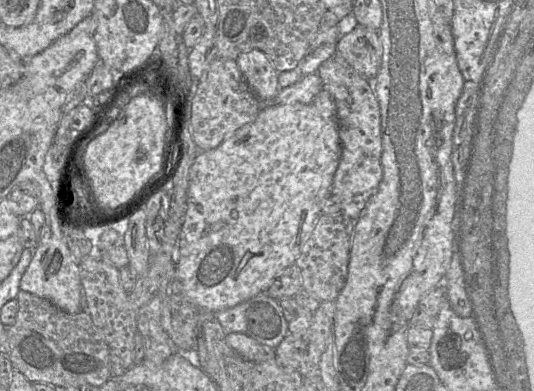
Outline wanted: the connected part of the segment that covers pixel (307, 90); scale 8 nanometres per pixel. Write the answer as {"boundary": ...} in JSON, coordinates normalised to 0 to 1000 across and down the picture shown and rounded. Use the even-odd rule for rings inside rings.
{"boundary":[[[594,187],[567,194],[552,215],[524,225],[519,246],[506,256],[487,256],[487,281],[494,274],[551,263],[579,266],[603,230],[603,210]]]}

